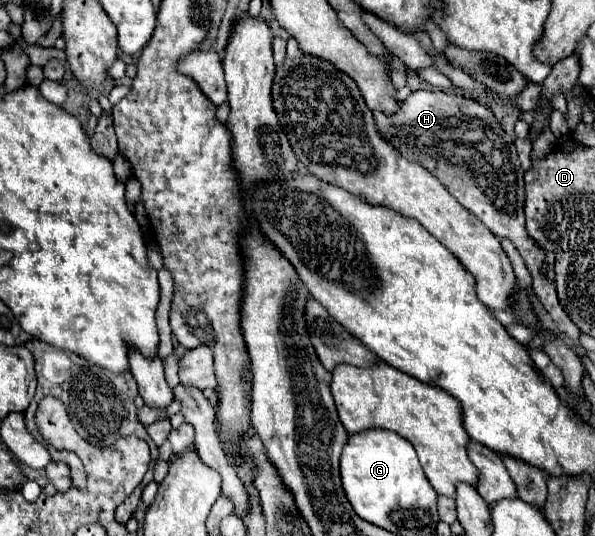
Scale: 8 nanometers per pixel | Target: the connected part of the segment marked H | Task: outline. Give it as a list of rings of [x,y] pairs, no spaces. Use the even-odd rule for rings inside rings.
[[[417,90],[401,102],[401,108],[385,116],[373,112],[379,132],[407,158],[423,164],[471,214],[475,214],[495,236],[507,238],[523,256],[533,278],[533,290],[543,308],[555,320],[559,332],[579,342],[579,328],[571,322],[557,300],[555,282],[543,272],[545,250],[531,240],[525,228],[525,184],[523,168],[509,134],[497,122],[493,110],[479,100],[461,92],[445,94],[433,90]]]

